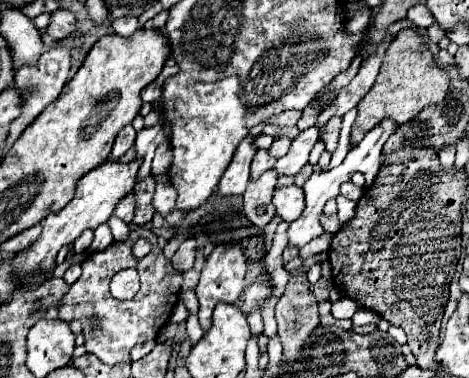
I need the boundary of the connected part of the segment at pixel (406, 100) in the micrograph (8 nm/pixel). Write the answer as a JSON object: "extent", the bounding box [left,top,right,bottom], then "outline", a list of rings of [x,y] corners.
{"extent":[351,28,449,146],"outline":[[[403,28],[393,38],[375,84],[357,104],[359,112],[351,130],[351,146],[357,146],[363,136],[383,120],[395,120],[397,124],[403,124],[407,120],[413,120],[423,108],[443,102],[449,88],[449,72],[435,64],[433,54],[423,44],[425,42],[415,28]]]}

